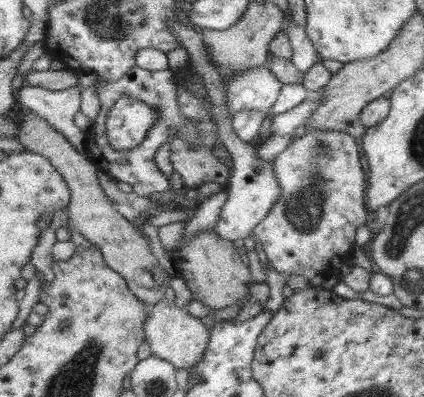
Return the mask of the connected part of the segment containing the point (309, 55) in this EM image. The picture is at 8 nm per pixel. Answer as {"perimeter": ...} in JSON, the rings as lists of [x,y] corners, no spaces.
{"perimeter":[[[287,21],[285,28],[282,30],[288,36],[290,45],[293,49],[290,61],[300,70],[307,72],[315,63],[320,62],[321,58],[313,48],[304,28],[295,26]]]}

